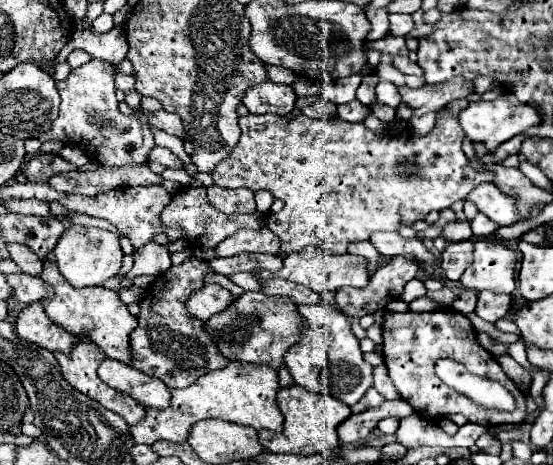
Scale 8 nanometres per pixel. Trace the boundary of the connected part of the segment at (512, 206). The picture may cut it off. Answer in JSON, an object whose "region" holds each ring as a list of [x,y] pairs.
{"region":[[[481,184],[467,198],[477,204],[479,212],[483,212],[499,226],[511,226],[523,220],[521,214],[517,214],[517,200],[501,192],[495,184]]]}

